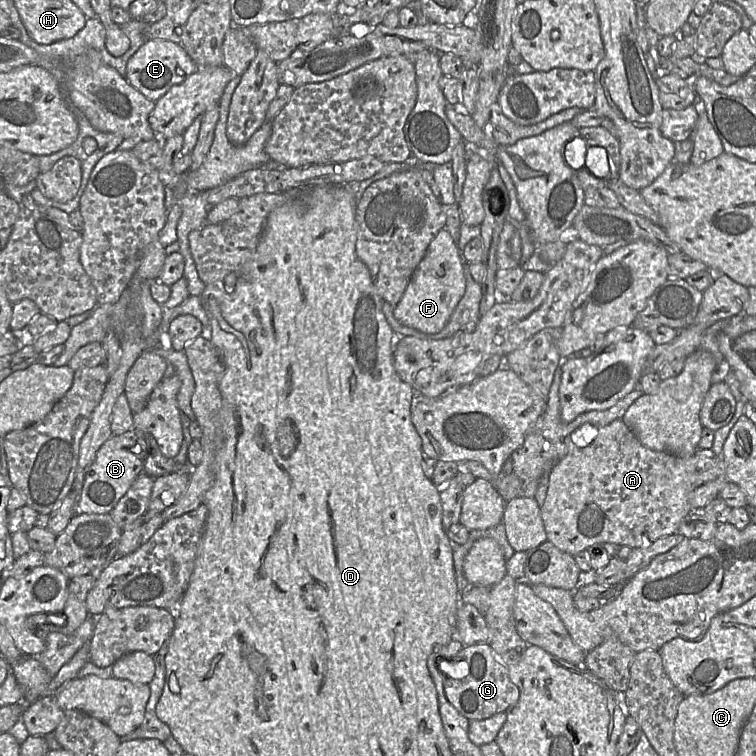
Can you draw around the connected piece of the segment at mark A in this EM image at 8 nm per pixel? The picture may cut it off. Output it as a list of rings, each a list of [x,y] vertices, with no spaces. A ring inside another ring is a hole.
[[[617,419],[605,426],[598,426],[596,438],[586,446],[573,447],[567,455],[557,462],[548,474],[547,492],[540,507],[541,517],[547,539],[561,551],[571,556],[587,550],[597,543],[612,543],[619,546],[629,546],[632,549],[651,545],[657,539],[676,534],[681,521],[692,511],[688,500],[692,476],[698,471],[695,454],[690,457],[679,457],[670,453],[654,451],[644,446],[623,419]]]

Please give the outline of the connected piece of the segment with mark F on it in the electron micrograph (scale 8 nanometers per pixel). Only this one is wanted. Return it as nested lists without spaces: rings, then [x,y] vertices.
[[[444,228],[430,242],[427,251],[414,271],[400,301],[394,306],[395,319],[425,334],[441,331],[466,290],[464,265],[459,248]]]

